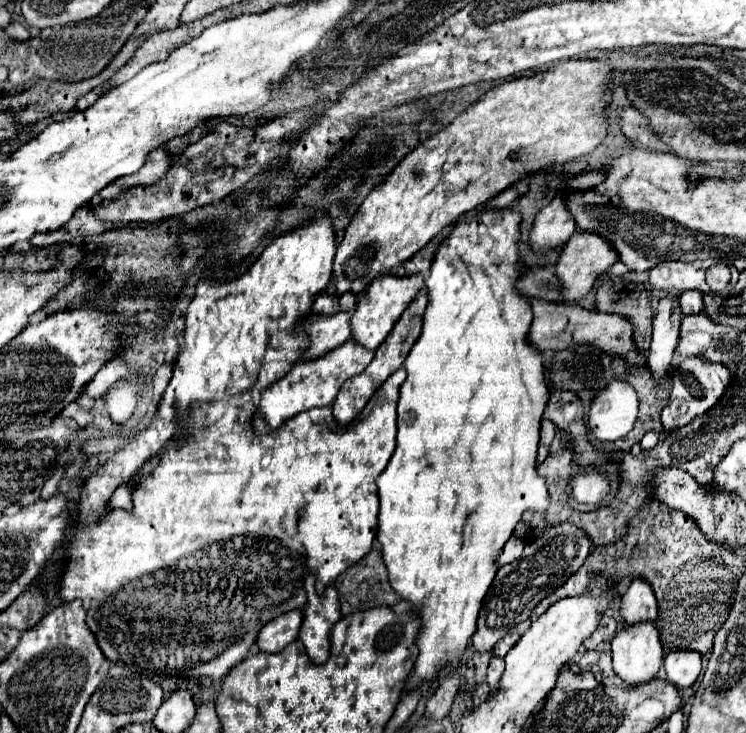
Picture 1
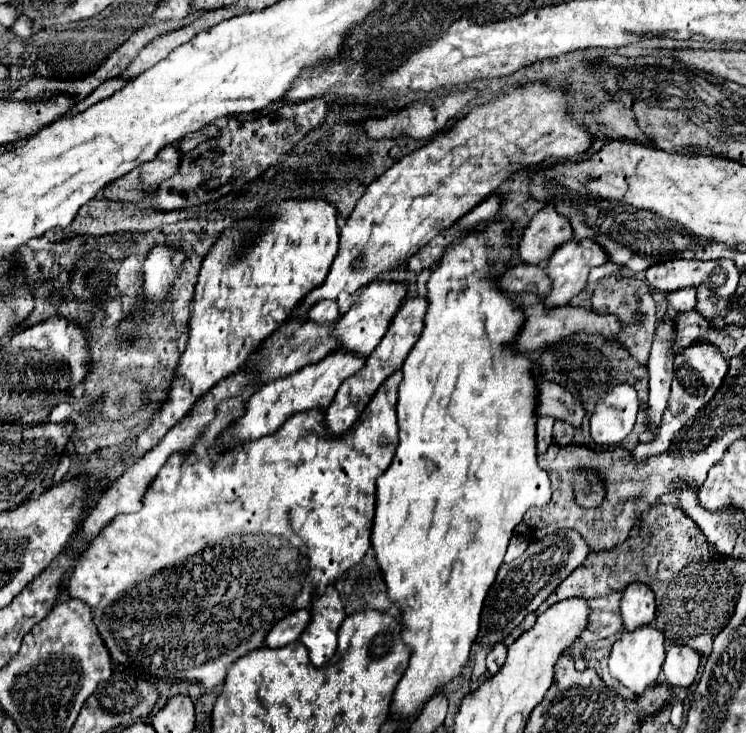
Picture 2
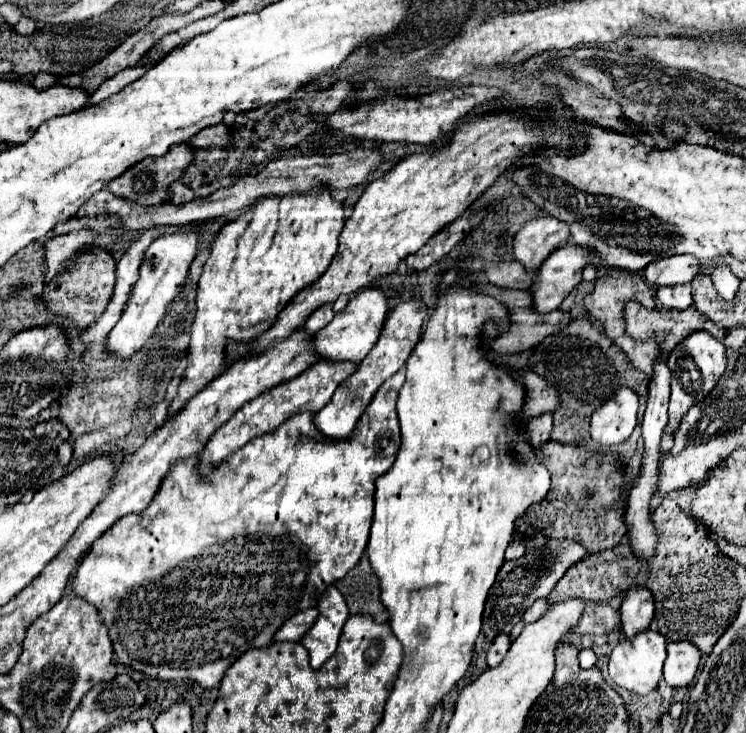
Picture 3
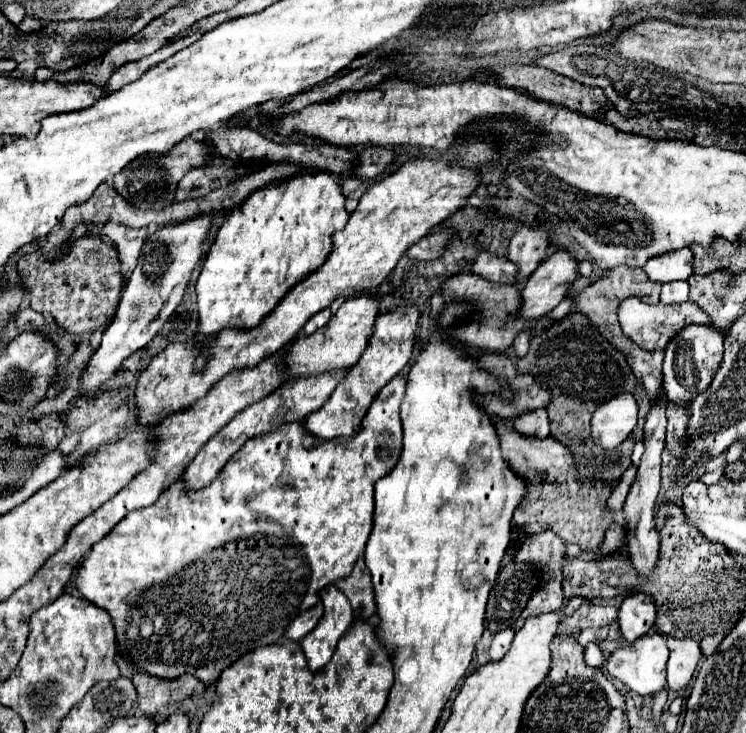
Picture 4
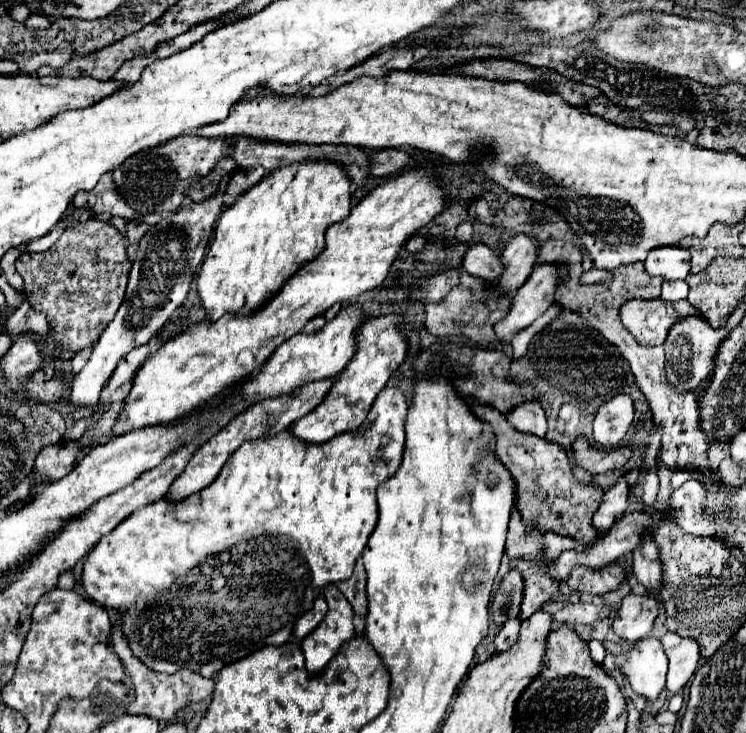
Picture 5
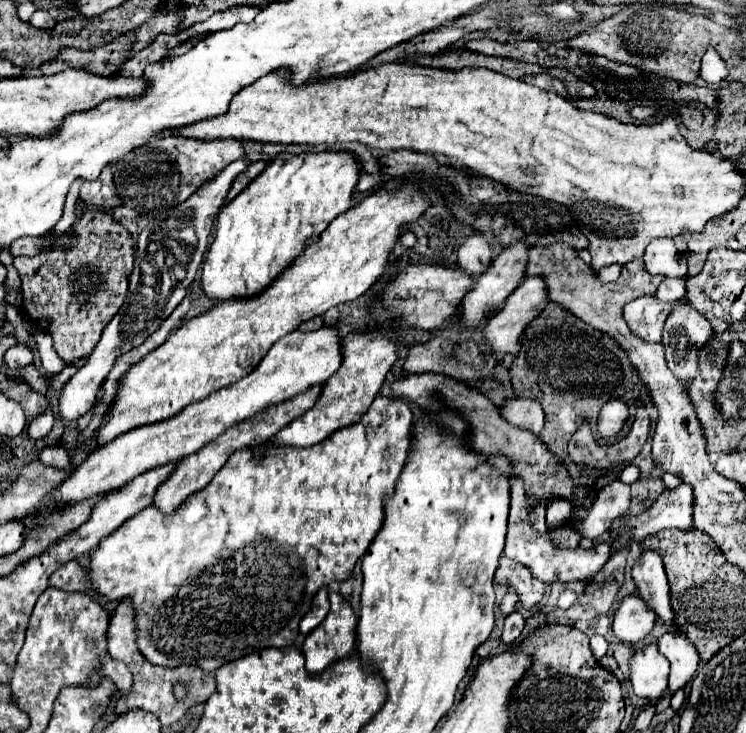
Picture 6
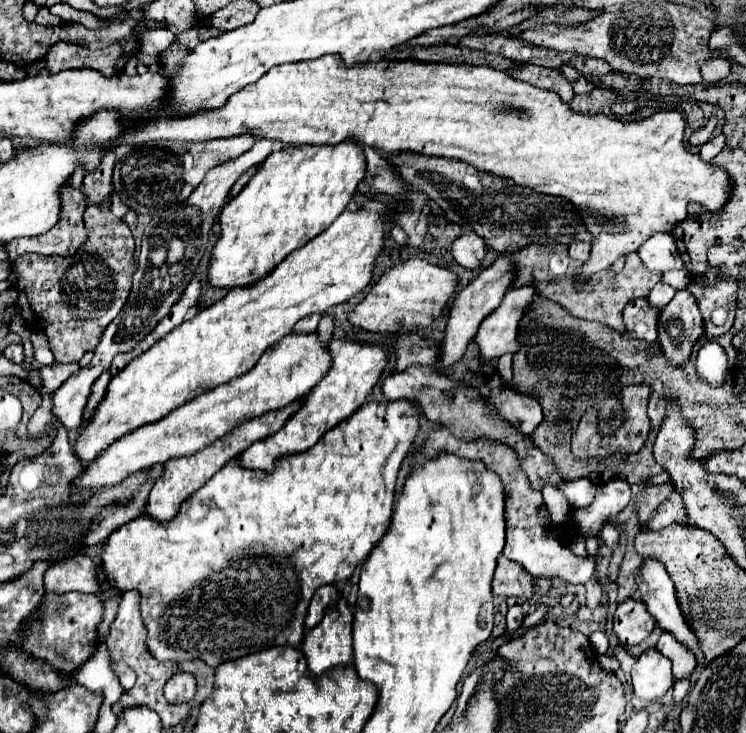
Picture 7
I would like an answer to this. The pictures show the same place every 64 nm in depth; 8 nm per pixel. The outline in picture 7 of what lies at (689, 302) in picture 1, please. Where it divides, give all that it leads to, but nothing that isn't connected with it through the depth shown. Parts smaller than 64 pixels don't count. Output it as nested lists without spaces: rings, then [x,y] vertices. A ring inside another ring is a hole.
[[[660,282],[660,284],[656,284],[656,288],[652,288],[648,300],[650,300],[650,304],[652,304],[654,308],[664,308],[664,306],[674,298],[674,292],[676,292],[674,286]]]

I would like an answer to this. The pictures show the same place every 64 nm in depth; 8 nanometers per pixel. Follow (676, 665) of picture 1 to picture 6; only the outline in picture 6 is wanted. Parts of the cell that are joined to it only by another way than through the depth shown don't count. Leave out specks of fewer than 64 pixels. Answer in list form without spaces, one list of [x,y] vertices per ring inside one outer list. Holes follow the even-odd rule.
[[[666,632],[658,640],[658,648],[670,660],[668,690],[674,694],[678,688],[684,688],[694,676],[700,656],[696,652],[696,646],[678,632]]]

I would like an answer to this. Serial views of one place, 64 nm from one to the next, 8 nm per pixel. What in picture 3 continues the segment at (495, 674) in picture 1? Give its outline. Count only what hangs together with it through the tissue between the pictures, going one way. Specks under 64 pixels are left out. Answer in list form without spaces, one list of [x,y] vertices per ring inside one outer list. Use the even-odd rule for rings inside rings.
[[[506,634],[496,636],[496,640],[492,642],[492,646],[488,648],[488,656],[486,656],[488,666],[490,666],[490,668],[492,668],[492,666],[498,666],[498,664],[502,662],[502,658],[506,656],[508,648],[510,648],[510,640],[508,640],[508,636],[506,636]]]

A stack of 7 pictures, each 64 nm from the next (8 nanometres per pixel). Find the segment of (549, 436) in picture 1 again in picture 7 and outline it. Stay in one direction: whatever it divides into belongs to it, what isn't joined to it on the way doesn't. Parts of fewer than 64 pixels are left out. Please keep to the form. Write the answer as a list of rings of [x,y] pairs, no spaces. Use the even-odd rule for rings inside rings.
[[[514,390],[496,392],[488,400],[488,404],[492,404],[502,418],[506,418],[516,430],[520,430],[524,434],[532,434],[536,430],[536,426],[540,426],[540,422],[542,422],[540,402],[530,396],[518,394]]]

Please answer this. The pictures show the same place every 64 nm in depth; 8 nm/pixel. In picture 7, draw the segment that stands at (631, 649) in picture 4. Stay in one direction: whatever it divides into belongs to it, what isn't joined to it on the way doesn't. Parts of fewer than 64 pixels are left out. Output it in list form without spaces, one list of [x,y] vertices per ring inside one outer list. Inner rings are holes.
[[[646,648],[632,666],[634,694],[642,700],[660,700],[674,686],[670,666],[670,660],[656,648]]]

